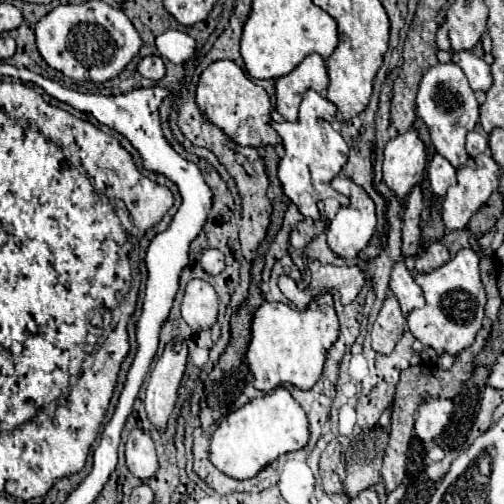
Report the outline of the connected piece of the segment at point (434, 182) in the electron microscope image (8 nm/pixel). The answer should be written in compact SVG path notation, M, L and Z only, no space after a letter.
M434 155L432 163L428 167L428 177L430 177L432 191L438 197L444 197L446 191L448 191L448 187L452 187L456 183L456 169L442 155Z

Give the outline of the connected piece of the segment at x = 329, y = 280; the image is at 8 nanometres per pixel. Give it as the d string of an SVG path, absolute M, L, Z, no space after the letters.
M312 261L310 271L312 271L310 281L312 297L318 297L334 289L342 297L342 305L352 303L362 285L366 283L366 271L362 271L360 267L334 267L322 265L320 261Z

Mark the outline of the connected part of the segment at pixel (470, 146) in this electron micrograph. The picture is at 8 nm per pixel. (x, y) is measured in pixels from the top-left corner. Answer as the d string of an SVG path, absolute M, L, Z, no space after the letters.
M470 131L466 137L466 151L470 157L486 153L488 151L488 135L478 133L478 131Z

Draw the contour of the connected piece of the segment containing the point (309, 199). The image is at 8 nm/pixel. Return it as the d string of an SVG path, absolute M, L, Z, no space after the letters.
M306 91L296 123L288 123L278 117L274 117L272 123L276 133L282 137L282 145L284 145L284 157L280 159L280 167L278 167L278 177L284 185L284 193L290 197L290 201L300 209L304 217L310 217L314 221L320 219L316 201L334 197L340 201L340 205L348 205L348 199L344 195L338 195L330 187L330 181L338 177L338 173L342 171L348 159L348 145L342 139L342 135L334 131L330 123L334 115L336 115L334 103L330 103L326 97L322 97L316 91Z

